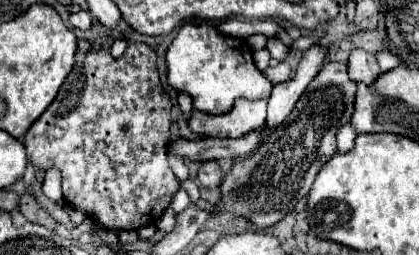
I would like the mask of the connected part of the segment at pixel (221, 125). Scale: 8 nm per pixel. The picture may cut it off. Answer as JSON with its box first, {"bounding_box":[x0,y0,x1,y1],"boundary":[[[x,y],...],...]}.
{"bounding_box":[190,98,266,138],"boundary":[[[238,98],[234,108],[226,114],[206,114],[194,110],[190,116],[190,128],[202,136],[218,136],[218,138],[240,138],[266,120],[266,100],[250,102]]]}

